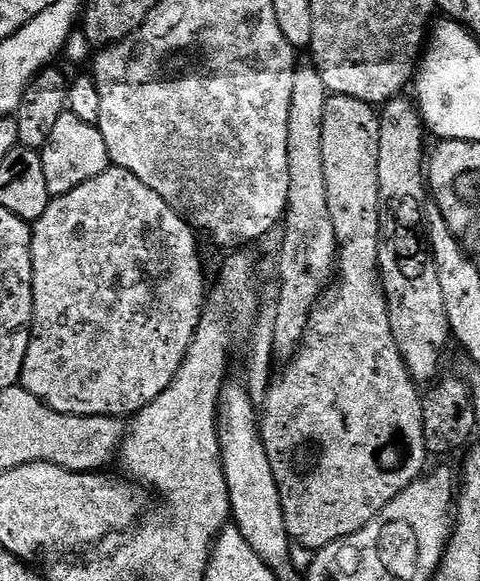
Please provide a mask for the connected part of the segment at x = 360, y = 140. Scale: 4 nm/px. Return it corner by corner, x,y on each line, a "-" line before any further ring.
332,94
327,99
327,111
323,111
323,172
327,175
327,207
331,207
331,223
335,223
337,236
337,272
332,287
326,288
317,298
317,306
311,311
309,328
297,353
288,362
285,370
272,378
267,391
266,405
259,410
259,428
261,442
271,459
271,471
275,471
275,483
279,487
279,499
283,503
283,523
287,523
290,542
302,545
308,551
316,551
335,543
341,537
355,535
362,529
391,499
401,494
411,482
426,472
425,457
430,456
423,435
423,393
418,382
414,381
405,365
403,355
393,338
389,303
385,299
384,288
379,287
379,270
377,267
377,244
379,243
379,127
381,118
378,110
363,99
351,99
351,95

